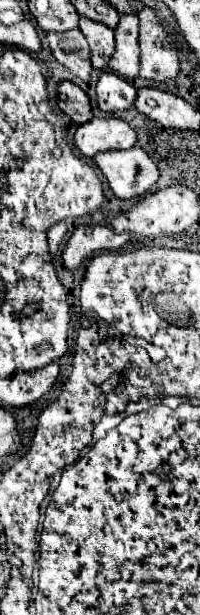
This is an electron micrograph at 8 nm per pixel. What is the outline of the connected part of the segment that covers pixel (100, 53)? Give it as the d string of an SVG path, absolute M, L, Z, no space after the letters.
M80 16L78 28L88 40L92 66L96 70L104 70L110 52L114 52L114 30L106 28L104 24L94 24L92 20L86 20L86 16Z

